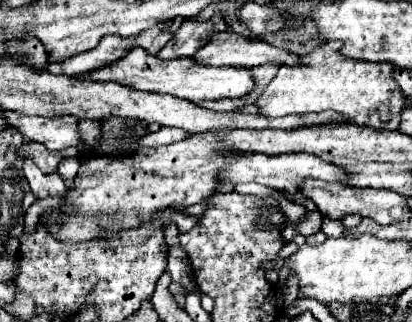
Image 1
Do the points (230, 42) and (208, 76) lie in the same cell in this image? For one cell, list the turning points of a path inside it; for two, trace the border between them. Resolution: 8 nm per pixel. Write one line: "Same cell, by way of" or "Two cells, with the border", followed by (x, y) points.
Two cells, with the border (191, 58), (196, 61), (199, 61), (200, 64), (208, 64), (208, 66), (211, 67), (231, 66), (240, 68), (250, 68)

